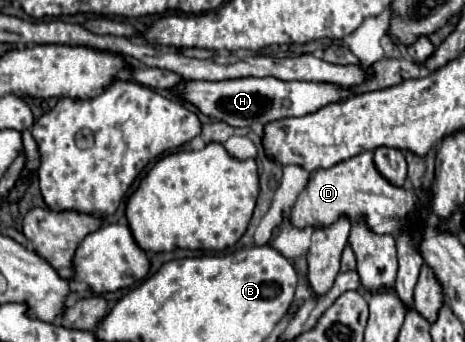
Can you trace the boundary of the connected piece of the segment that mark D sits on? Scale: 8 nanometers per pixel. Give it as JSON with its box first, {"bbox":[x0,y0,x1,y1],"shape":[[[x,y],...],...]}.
{"bbox":[291,151,417,233],"shape":[[[365,151],[329,169],[317,169],[291,211],[291,223],[299,229],[323,227],[335,223],[341,215],[349,219],[359,219],[363,215],[375,233],[393,233],[401,231],[405,219],[413,213],[417,213],[417,195],[387,183],[387,179],[375,171],[373,151]]]}

